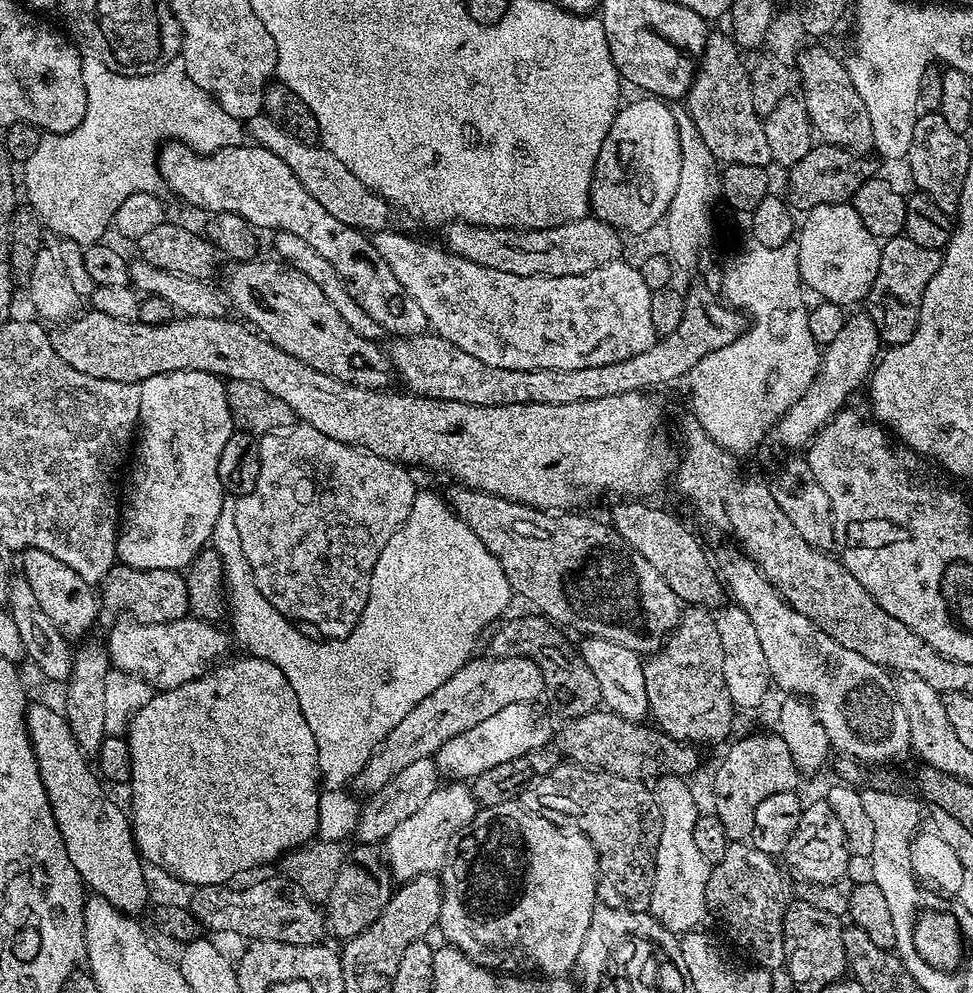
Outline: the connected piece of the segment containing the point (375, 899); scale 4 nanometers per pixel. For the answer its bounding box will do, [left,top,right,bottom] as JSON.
[326,844,394,942]

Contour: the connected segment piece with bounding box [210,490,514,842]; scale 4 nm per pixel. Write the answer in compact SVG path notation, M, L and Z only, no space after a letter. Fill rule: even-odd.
M420 490L416 493L406 522L393 534L390 542L386 542L386 550L382 550L382 554L378 554L378 562L374 562L374 570L370 574L370 594L358 626L354 626L352 633L341 640L303 636L293 621L274 610L274 606L262 598L254 582L250 562L246 562L242 554L242 541L234 522L235 509L235 499L226 498L222 502L222 514L218 514L218 522L214 522L210 541L224 563L226 616L232 619L230 632L248 647L245 649L251 655L274 662L274 666L286 674L286 682L290 682L290 690L294 690L298 706L302 706L302 718L306 718L310 734L314 734L314 742L318 746L318 766L324 789L320 793L316 836L326 842L344 842L356 829L362 804L359 799L351 800L340 787L347 780L348 783L355 781L390 730L394 730L394 726L398 726L398 722L402 722L402 718L406 718L406 714L410 714L422 698L434 694L446 678L468 663L475 653L472 651L476 648L476 639L485 635L487 624L495 625L505 615L503 612L514 600L514 593L508 587L498 558L492 557L490 550L482 546L478 534L474 534L474 530L470 530L470 526L466 526L466 522L452 511L449 501Z

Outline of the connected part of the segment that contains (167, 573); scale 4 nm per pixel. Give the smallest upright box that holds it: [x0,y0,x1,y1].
[98,563,189,624]

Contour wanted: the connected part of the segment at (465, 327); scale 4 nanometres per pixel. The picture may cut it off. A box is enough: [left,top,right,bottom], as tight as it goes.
[370,227,658,370]

